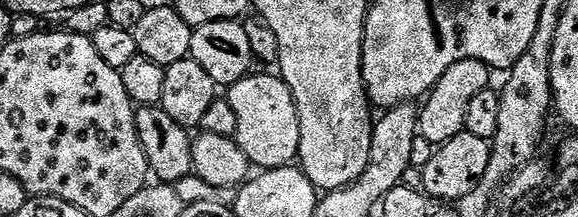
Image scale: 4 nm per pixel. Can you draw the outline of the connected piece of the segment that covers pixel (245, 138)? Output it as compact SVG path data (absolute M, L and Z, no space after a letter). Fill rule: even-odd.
M252 72L233 83L225 93L225 99L237 115L237 131L234 139L252 166L260 170L280 169L298 158L301 143L301 127L297 119L297 107L289 87L282 76L270 77L270 72Z

